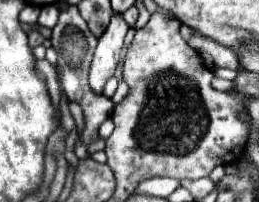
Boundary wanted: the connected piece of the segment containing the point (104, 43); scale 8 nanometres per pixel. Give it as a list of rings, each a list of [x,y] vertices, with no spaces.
[[[112,16],[108,28],[104,30],[104,34],[98,40],[94,60],[92,60],[92,66],[90,66],[92,92],[102,94],[104,84],[108,82],[108,78],[114,76],[126,32],[128,32],[128,26],[126,26],[124,18],[122,16]]]

